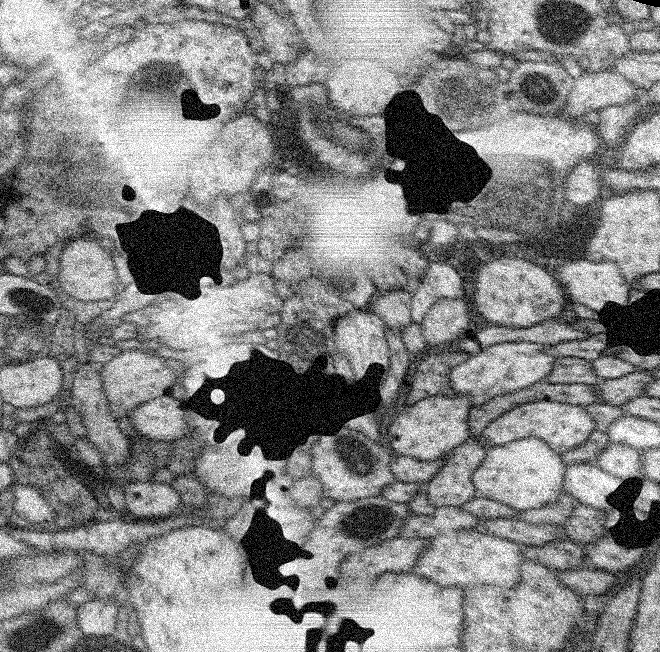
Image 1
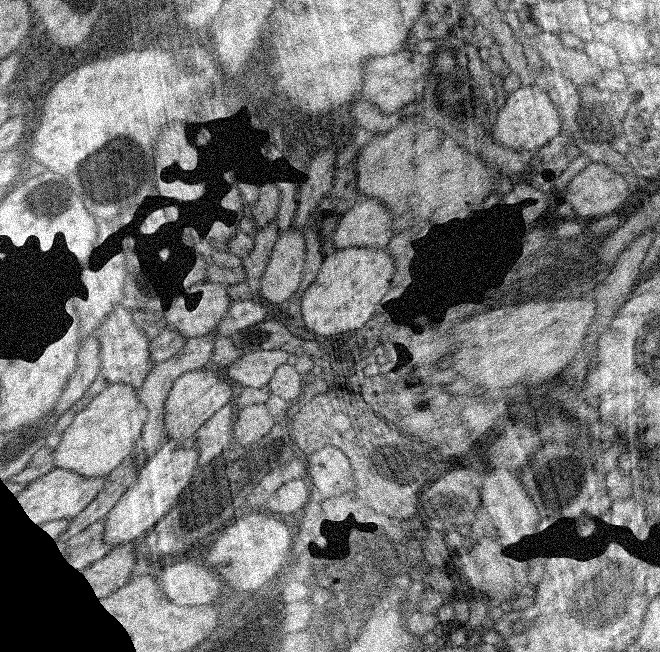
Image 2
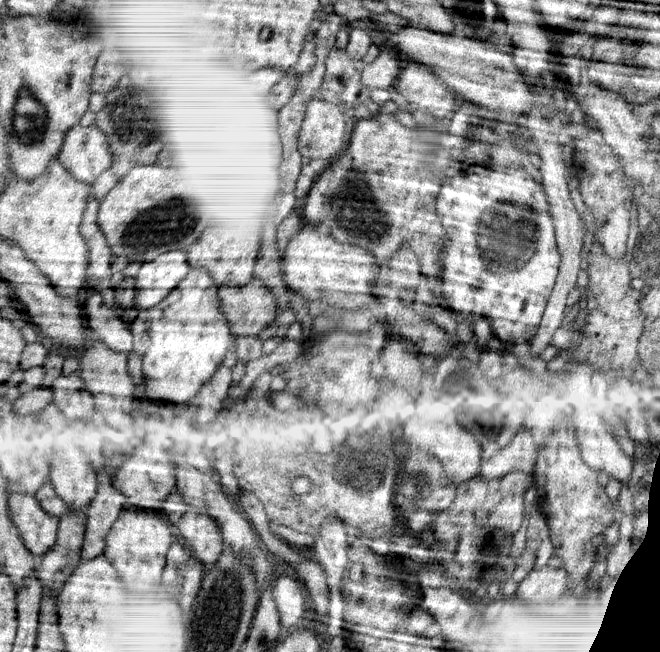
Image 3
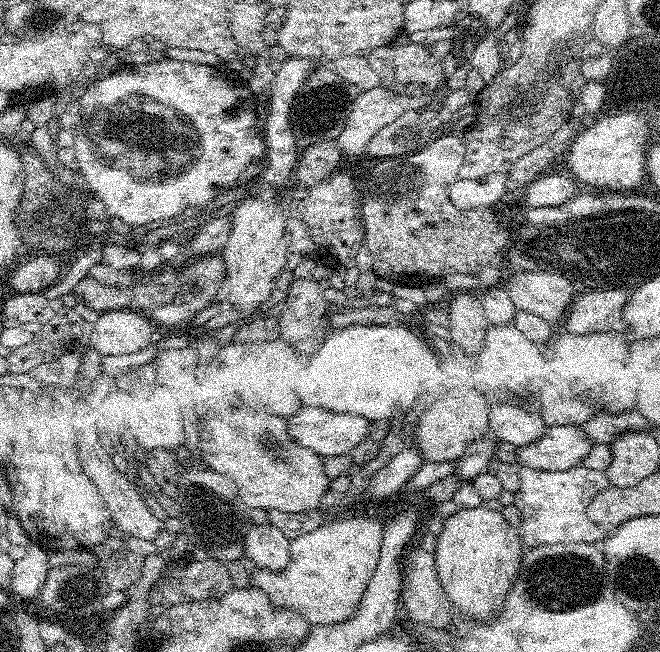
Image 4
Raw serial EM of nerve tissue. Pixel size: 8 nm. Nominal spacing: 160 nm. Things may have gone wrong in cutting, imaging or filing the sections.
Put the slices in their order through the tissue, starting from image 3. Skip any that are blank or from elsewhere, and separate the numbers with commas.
3, 4, 2, 1

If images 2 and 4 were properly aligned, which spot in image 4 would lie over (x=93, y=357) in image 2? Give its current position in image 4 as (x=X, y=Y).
(x=649, y=462)

